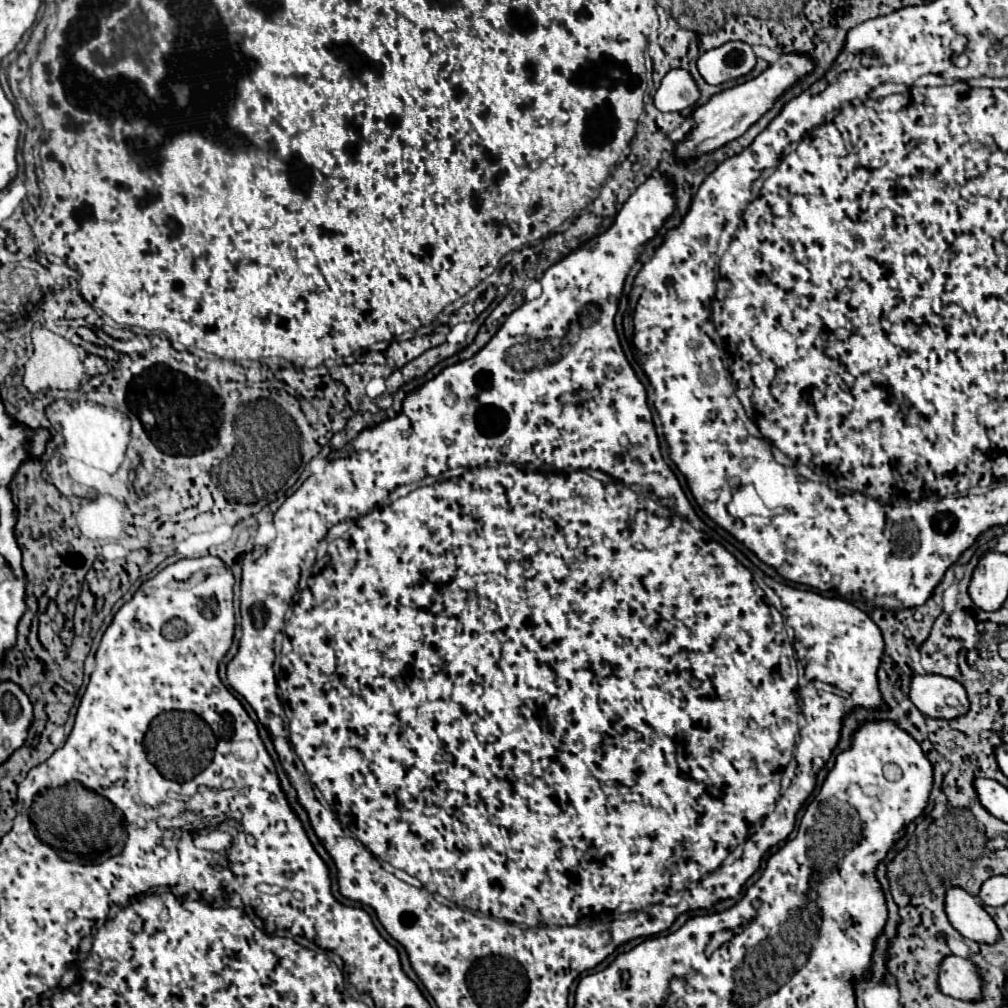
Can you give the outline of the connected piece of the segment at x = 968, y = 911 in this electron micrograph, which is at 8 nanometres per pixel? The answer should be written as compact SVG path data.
M953 886L945 892L945 912L951 926L961 936L985 944L997 942L999 930L993 918L983 910L975 896L961 890L959 886Z

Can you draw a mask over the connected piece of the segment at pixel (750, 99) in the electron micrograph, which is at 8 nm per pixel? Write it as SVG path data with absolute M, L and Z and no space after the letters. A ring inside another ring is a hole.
M787 52L781 54L775 64L771 64L767 70L763 70L757 78L747 80L743 84L737 84L729 90L723 90L715 94L707 104L693 110L691 120L695 122L693 130L675 146L675 154L679 160L691 160L703 152L713 152L721 148L723 144L739 138L753 126L767 110L773 108L775 100L779 100L789 88L793 88L797 82L801 82L805 76L809 76L815 70L815 62L811 54L801 52Z

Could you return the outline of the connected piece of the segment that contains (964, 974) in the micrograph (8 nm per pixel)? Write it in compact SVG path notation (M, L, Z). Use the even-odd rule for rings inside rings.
M945 956L939 966L937 988L959 1000L977 1000L981 994L981 980L973 962L961 956Z

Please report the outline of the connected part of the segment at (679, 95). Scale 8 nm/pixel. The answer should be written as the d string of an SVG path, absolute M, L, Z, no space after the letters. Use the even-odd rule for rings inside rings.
M671 68L663 76L653 96L655 108L661 112L681 112L685 108L695 106L697 100L699 100L699 88L691 72L685 68Z

